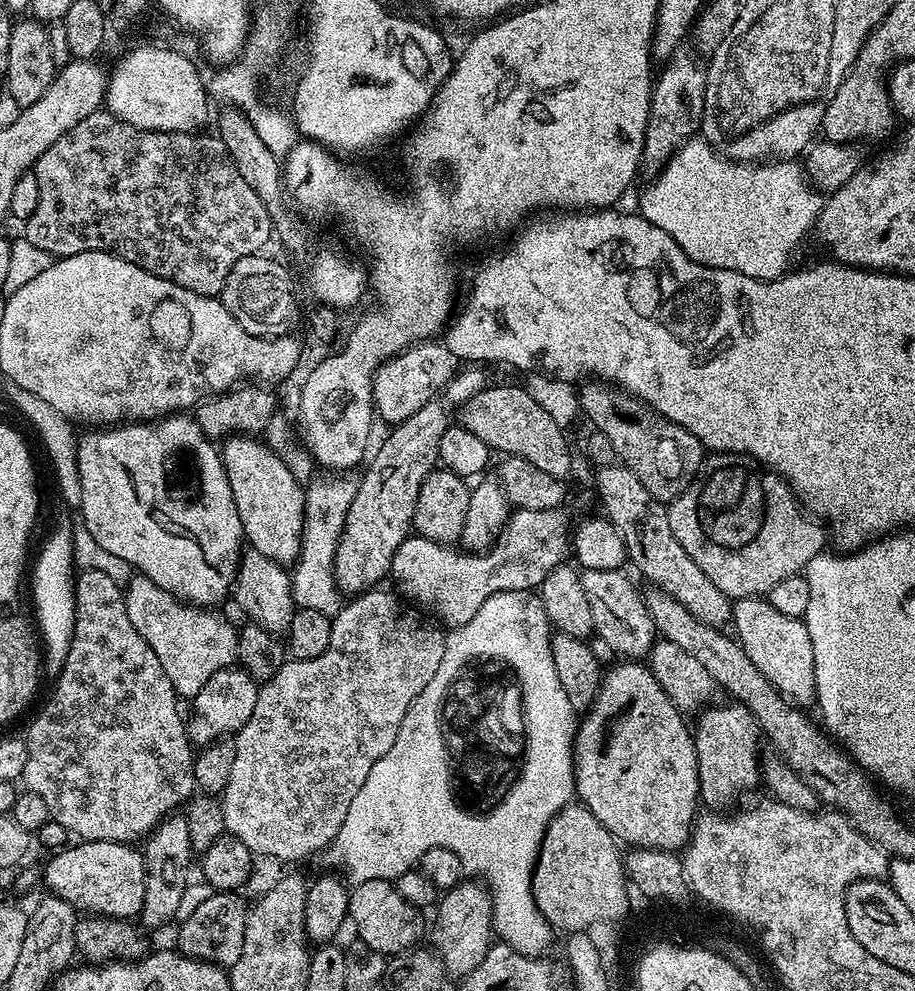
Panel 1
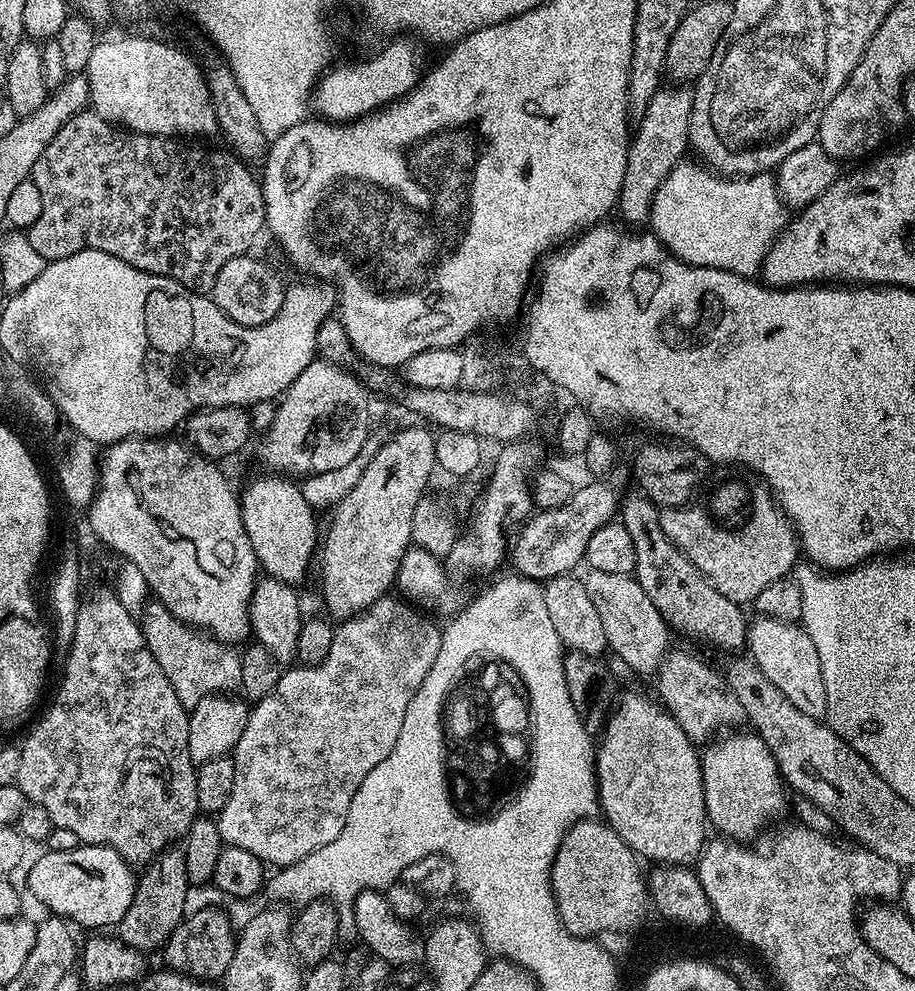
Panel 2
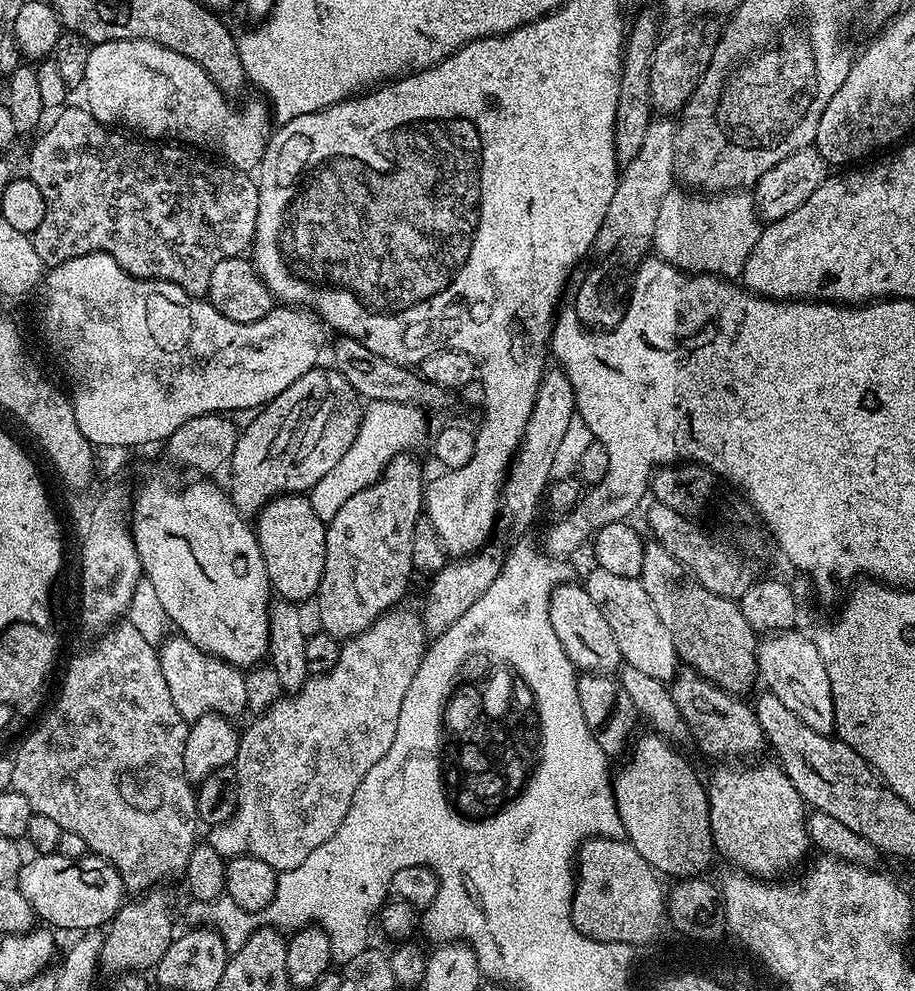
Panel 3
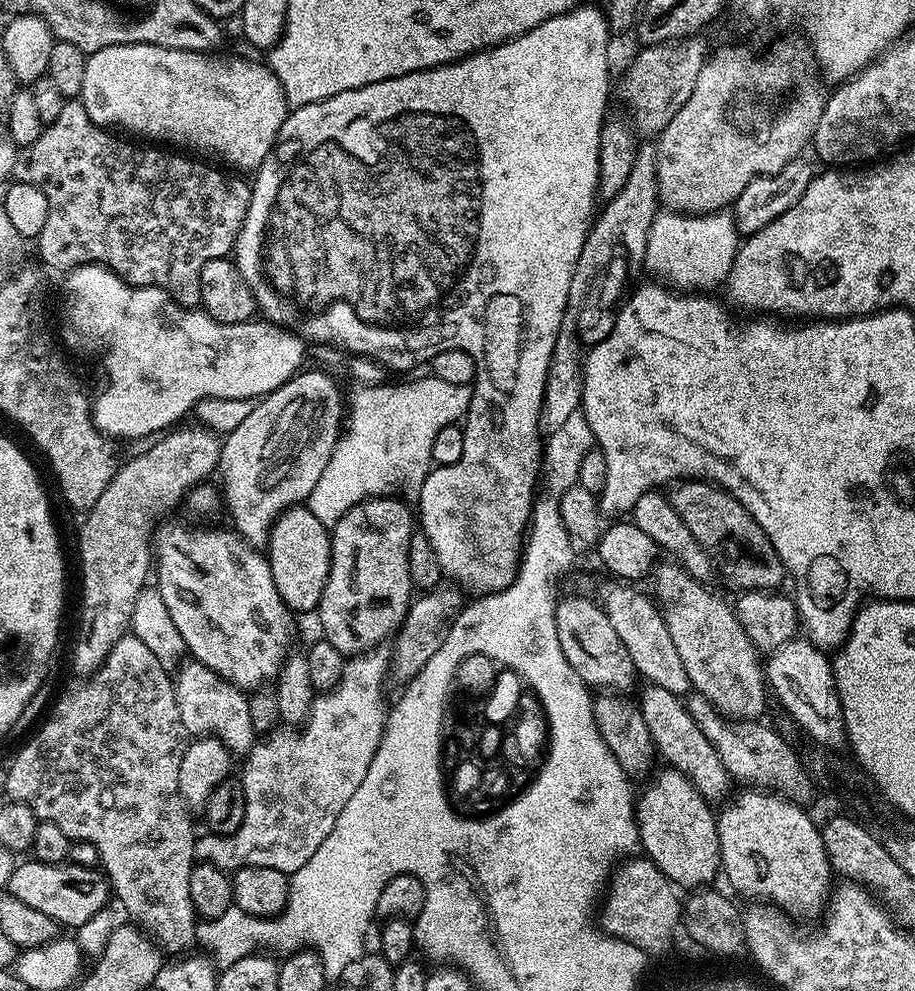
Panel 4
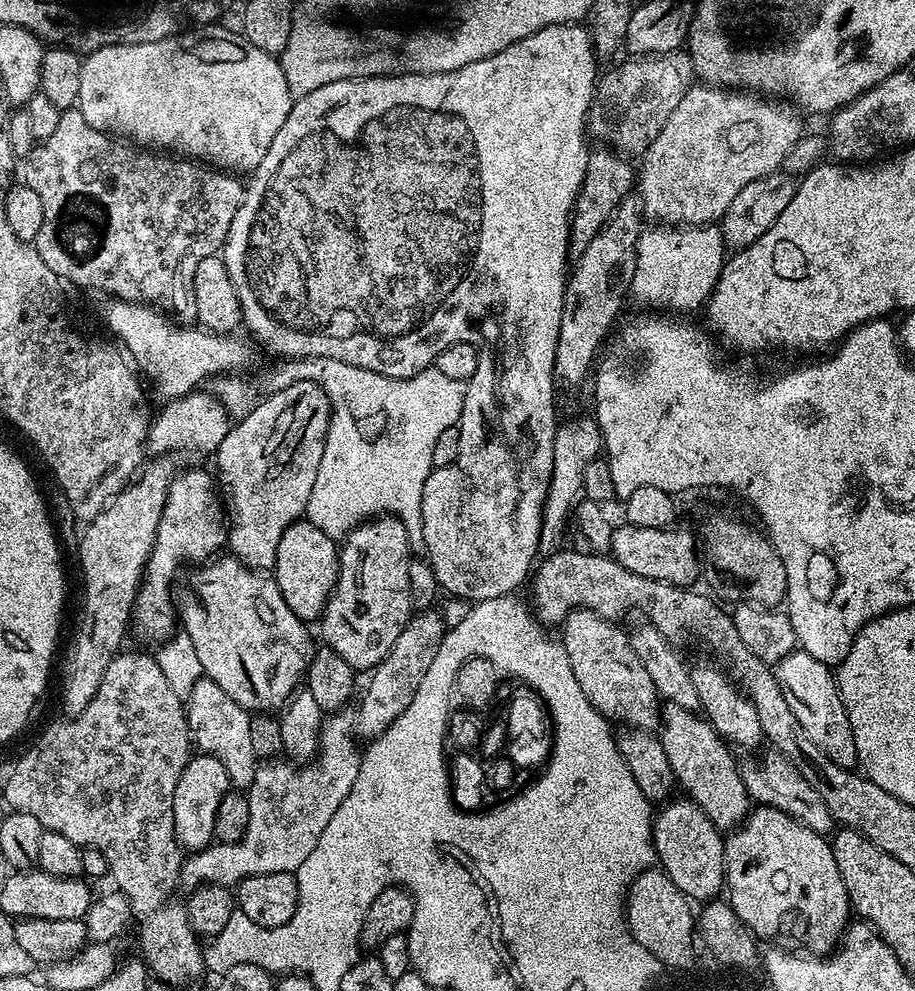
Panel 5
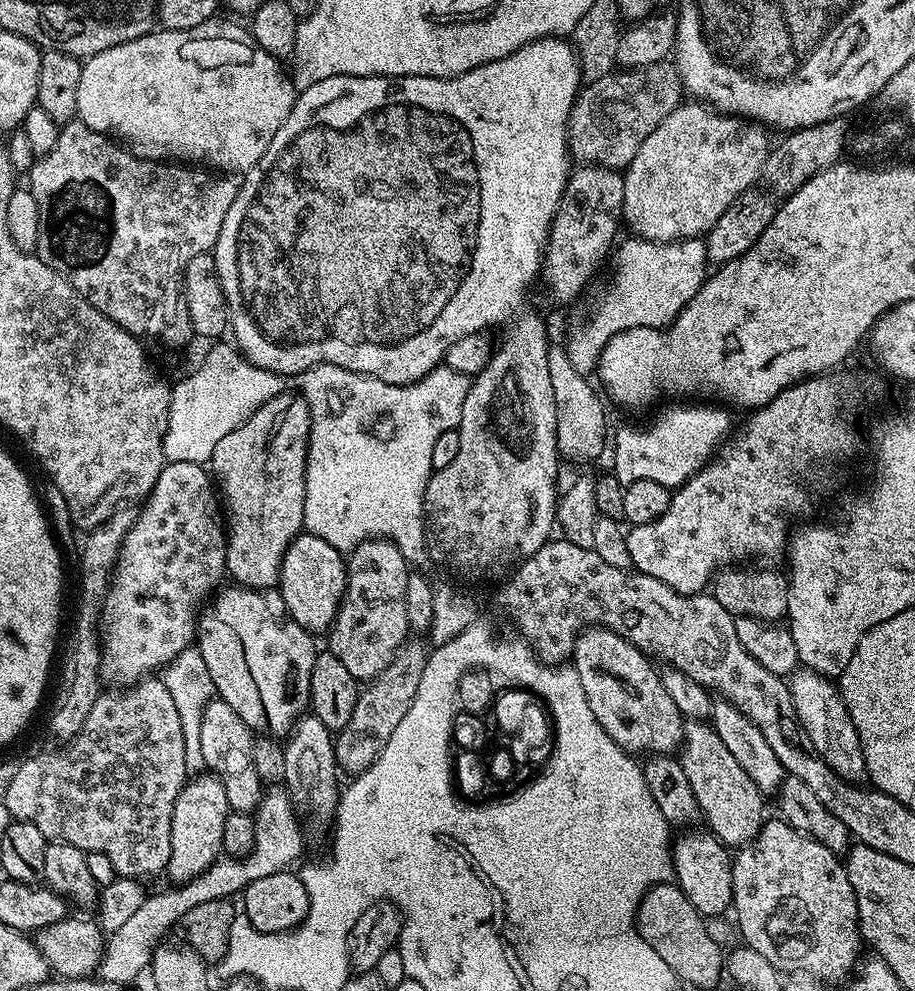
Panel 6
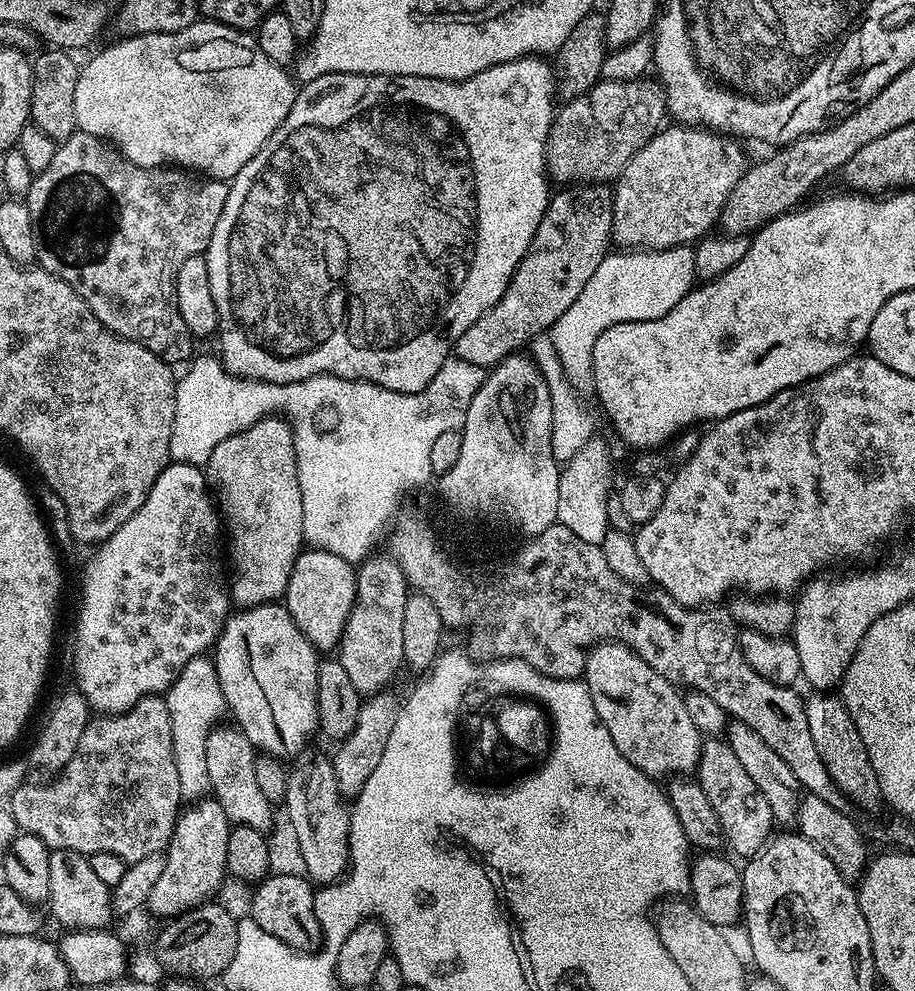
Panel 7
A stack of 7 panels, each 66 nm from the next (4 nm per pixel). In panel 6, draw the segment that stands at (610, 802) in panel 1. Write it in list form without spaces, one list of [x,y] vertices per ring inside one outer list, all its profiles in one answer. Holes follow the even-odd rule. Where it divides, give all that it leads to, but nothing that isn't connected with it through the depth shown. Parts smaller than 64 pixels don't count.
[[[707,830],[677,835],[672,846],[674,880],[686,898],[705,918],[720,916],[732,906],[733,853]]]

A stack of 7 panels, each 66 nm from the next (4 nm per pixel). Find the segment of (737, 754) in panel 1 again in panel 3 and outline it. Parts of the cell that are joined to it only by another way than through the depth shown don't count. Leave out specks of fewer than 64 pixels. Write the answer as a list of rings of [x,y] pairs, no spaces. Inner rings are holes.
[[[724,762],[721,768],[716,768],[712,772],[712,777],[707,777],[706,787],[708,790],[708,809],[710,810],[710,834],[712,835],[712,847],[717,853],[720,852],[726,859],[732,863],[731,867],[736,870],[743,870],[750,876],[757,878],[780,878],[791,870],[795,864],[803,865],[805,863],[804,855],[810,852],[810,841],[808,831],[806,830],[806,805],[802,797],[798,794],[798,790],[794,790],[794,782],[790,782],[790,778],[784,773],[784,769],[779,763],[772,764],[752,764],[749,768],[731,768],[731,763]]]

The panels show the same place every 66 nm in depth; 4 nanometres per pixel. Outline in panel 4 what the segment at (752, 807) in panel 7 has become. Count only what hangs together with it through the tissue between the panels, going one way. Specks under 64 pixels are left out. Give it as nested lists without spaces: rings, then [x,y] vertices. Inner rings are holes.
[[[645,683],[643,687],[638,707],[642,722],[646,722],[646,730],[650,730],[650,738],[656,744],[657,753],[661,757],[664,755],[663,763],[678,769],[692,783],[694,790],[702,794],[704,800],[723,801],[733,791],[732,775],[728,773],[726,766],[722,766],[722,758],[718,758],[718,750],[714,750],[706,734],[698,730],[698,722],[690,718],[687,703],[681,697],[670,694],[670,690],[665,690],[663,686]]]

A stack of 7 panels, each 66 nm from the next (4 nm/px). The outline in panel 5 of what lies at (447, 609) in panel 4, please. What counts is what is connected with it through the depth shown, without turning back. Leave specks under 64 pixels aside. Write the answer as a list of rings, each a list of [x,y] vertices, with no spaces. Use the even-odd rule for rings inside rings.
[[[420,610],[408,621],[407,626],[398,634],[398,642],[386,654],[381,664],[371,669],[368,680],[368,689],[359,697],[360,709],[354,712],[354,723],[357,737],[371,742],[394,723],[398,714],[410,706],[418,685],[422,683],[422,677],[426,675],[426,669],[430,667],[430,661],[434,654],[438,654],[438,646],[442,646],[442,638],[446,631],[446,623],[436,610]]]

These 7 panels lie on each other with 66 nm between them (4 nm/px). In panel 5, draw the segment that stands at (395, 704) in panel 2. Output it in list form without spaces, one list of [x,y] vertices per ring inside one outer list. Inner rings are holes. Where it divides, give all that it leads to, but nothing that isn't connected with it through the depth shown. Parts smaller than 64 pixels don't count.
[[[332,714],[325,719],[320,730],[318,762],[311,766],[297,766],[287,759],[276,758],[257,767],[254,782],[246,789],[250,802],[250,823],[246,826],[246,834],[242,834],[238,842],[213,842],[207,848],[201,848],[199,852],[189,855],[180,867],[178,881],[183,891],[185,888],[185,893],[191,894],[204,884],[221,884],[224,888],[232,888],[251,876],[283,872],[294,874],[300,869],[314,846],[318,846],[318,838],[322,838],[322,830],[326,830],[330,818],[334,818],[334,810],[338,810],[338,806],[342,806],[342,802],[350,794],[354,778],[358,778],[362,748],[361,745],[356,745],[358,737],[353,717],[344,715],[348,714]]]

